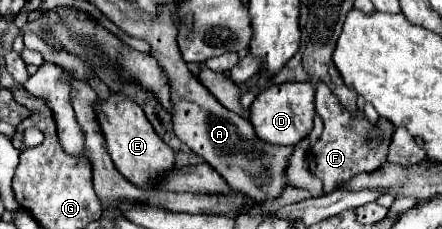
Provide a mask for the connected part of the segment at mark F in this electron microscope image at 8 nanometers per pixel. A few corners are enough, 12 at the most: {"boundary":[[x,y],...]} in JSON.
{"boundary":[[327,83],[309,169],[327,193],[387,163],[395,125],[347,111]]}

